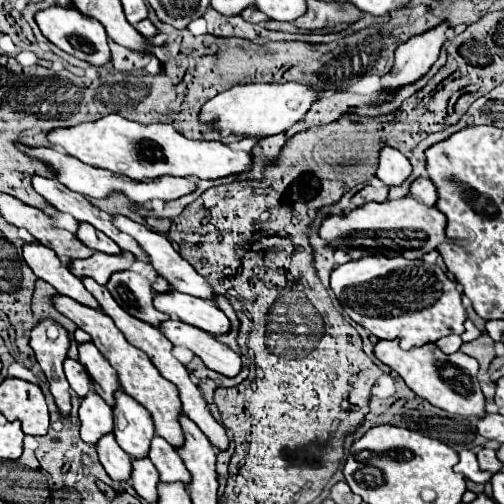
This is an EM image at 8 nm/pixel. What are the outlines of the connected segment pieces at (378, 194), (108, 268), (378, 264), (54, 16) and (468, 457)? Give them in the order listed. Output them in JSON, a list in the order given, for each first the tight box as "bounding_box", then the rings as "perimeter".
[{"bounding_box":[351,185,389,209],"perimeter":[[[365,185],[353,199],[351,199],[351,205],[353,209],[357,209],[359,205],[365,205],[369,201],[385,201],[387,199],[387,193],[389,189],[383,185],[383,187],[373,187],[373,185]]]},{"bounding_box":[69,253,135,285],"perimeter":[[[93,253],[89,259],[75,259],[69,263],[69,269],[75,277],[91,277],[99,285],[107,285],[113,273],[125,271],[133,265],[135,257],[131,253],[121,253],[119,257],[105,257],[105,253]]]},{"bounding_box":[331,257,467,349],"perimeter":[[[365,257],[357,261],[349,261],[345,265],[339,265],[331,273],[331,289],[341,301],[347,315],[365,327],[371,335],[377,339],[393,341],[397,339],[401,343],[401,349],[413,349],[421,347],[425,343],[433,343],[439,337],[445,335],[461,335],[465,331],[463,323],[467,321],[465,307],[461,303],[461,289],[459,285],[437,265],[429,265],[421,259],[405,259],[405,257]]]},{"bounding_box":[35,5,111,65],"perimeter":[[[53,5],[47,9],[41,9],[35,15],[35,23],[39,25],[43,37],[47,41],[51,41],[55,47],[59,47],[61,51],[65,51],[67,55],[73,55],[81,61],[93,63],[93,65],[103,65],[109,61],[111,53],[109,53],[109,45],[107,45],[107,33],[103,29],[103,25],[91,17],[85,17],[83,13],[79,13],[75,7],[61,7],[61,5]]]},{"bounding_box":[455,451,493,485],"perimeter":[[[461,451],[459,453],[459,463],[455,465],[455,471],[465,475],[467,479],[471,479],[473,483],[481,483],[481,485],[489,483],[493,477],[493,473],[479,469],[479,463],[477,463],[477,457],[473,451]]]}]

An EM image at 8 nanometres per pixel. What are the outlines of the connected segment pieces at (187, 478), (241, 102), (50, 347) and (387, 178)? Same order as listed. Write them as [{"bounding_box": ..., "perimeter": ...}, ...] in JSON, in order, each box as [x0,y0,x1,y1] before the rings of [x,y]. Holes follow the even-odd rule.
[{"bounding_box":[149,437,191,485],"perimeter":[[[155,437],[151,441],[149,459],[161,473],[163,483],[175,483],[175,481],[185,483],[185,485],[191,483],[191,473],[183,465],[179,453],[175,449],[171,449],[171,445],[167,445],[167,441],[163,441],[161,437]]]},{"bounding_box":[201,83,321,137],"perimeter":[[[251,83],[231,87],[211,101],[207,101],[201,109],[201,123],[213,123],[219,131],[231,129],[235,135],[249,137],[269,137],[283,131],[289,131],[293,123],[301,121],[311,105],[321,97],[321,89],[313,89],[303,83]]]},{"bounding_box":[31,319,71,415],"perimeter":[[[43,319],[39,321],[31,333],[31,349],[35,351],[37,363],[41,365],[47,381],[51,395],[55,397],[55,403],[63,415],[69,415],[71,411],[71,401],[69,401],[69,383],[63,373],[63,361],[67,359],[67,351],[71,345],[69,333],[55,321]],[[49,329],[55,329],[55,337],[49,335]]]},{"bounding_box":[377,147,413,187],"perimeter":[[[383,147],[381,149],[381,159],[379,159],[379,167],[377,167],[377,177],[387,185],[387,187],[397,187],[401,185],[409,175],[411,175],[413,167],[409,163],[409,159],[393,149],[393,147]]]}]

